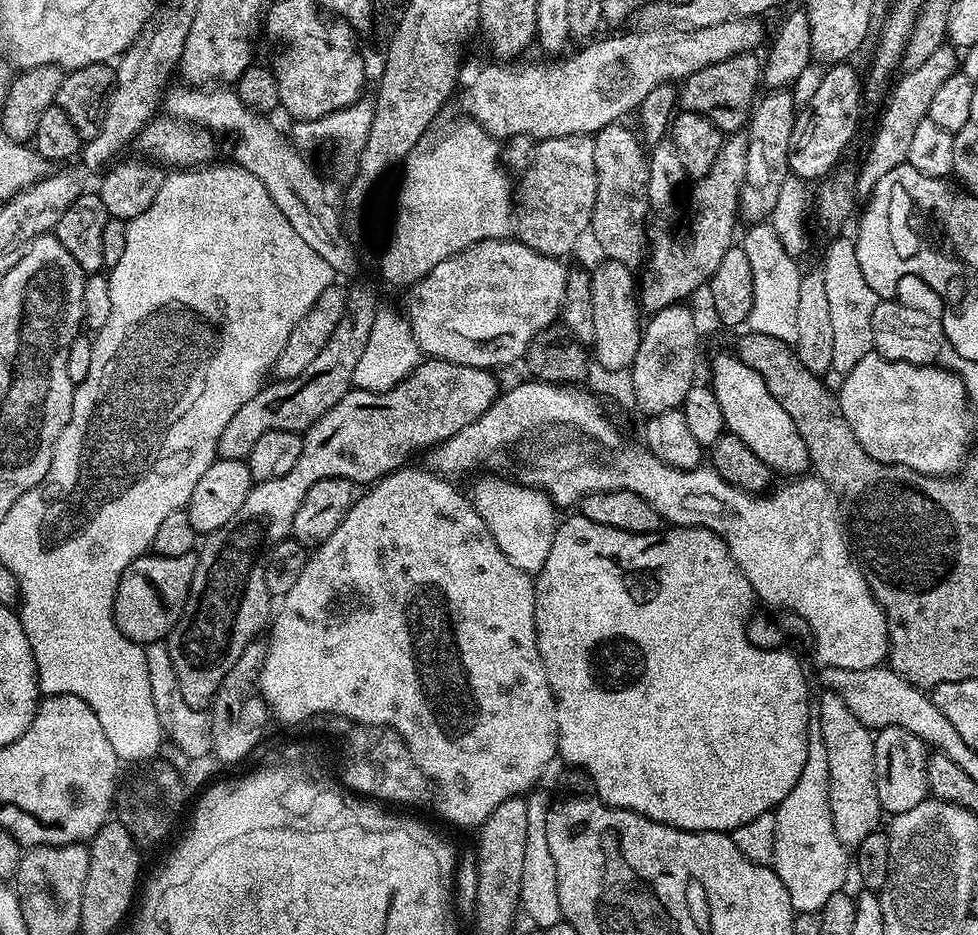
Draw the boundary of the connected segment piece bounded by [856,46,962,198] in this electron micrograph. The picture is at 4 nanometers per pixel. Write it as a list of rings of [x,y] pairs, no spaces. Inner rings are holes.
[[[951,46],[939,48],[934,50],[934,54],[930,54],[930,58],[926,58],[926,62],[922,62],[922,66],[918,66],[918,70],[907,73],[903,77],[905,80],[897,88],[895,85],[891,89],[890,97],[886,102],[888,109],[885,110],[884,117],[881,118],[880,125],[872,136],[872,152],[865,156],[864,166],[858,170],[856,191],[861,197],[871,197],[876,184],[882,182],[882,178],[886,178],[890,170],[894,170],[899,164],[908,163],[910,146],[914,133],[918,130],[918,122],[928,119],[930,101],[938,91],[938,86],[942,86],[942,82],[946,82],[950,74],[958,71],[961,64],[962,60],[957,49]]]

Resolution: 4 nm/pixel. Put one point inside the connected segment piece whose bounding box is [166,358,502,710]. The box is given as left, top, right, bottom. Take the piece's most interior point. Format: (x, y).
(367, 435)

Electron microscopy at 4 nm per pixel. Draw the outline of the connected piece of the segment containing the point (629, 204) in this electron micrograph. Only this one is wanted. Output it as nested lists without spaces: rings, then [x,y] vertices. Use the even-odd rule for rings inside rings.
[[[617,122],[606,126],[600,132],[595,133],[594,162],[596,163],[596,173],[598,174],[598,198],[594,208],[594,218],[592,219],[591,235],[596,235],[596,240],[600,243],[603,255],[609,260],[617,260],[633,270],[639,269],[645,263],[650,247],[650,231],[648,232],[648,183],[650,174],[648,173],[649,153],[642,143],[641,137],[635,131],[627,128],[627,123]]]

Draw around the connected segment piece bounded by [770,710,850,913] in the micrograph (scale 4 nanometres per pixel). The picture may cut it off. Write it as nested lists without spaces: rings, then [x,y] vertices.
[[[815,710],[808,714],[808,741],[806,742],[806,766],[802,766],[802,778],[794,782],[794,790],[782,798],[780,805],[774,809],[776,825],[774,826],[774,850],[771,867],[775,868],[778,878],[782,878],[782,886],[790,894],[790,902],[797,913],[819,912],[830,902],[835,892],[841,891],[848,880],[850,856],[844,844],[838,842],[838,834],[834,834],[834,822],[830,814],[830,762],[826,758],[826,741],[822,739],[820,719]]]

